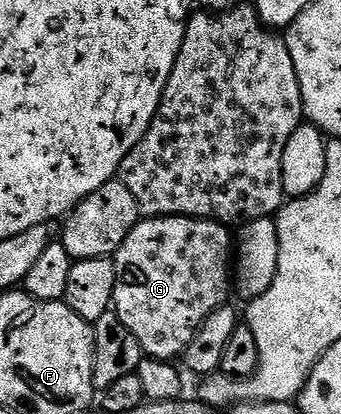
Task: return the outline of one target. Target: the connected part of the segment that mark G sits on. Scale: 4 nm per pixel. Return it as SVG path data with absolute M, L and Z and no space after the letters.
M148 217L140 219L133 227L133 231L129 231L125 243L121 243L119 250L114 253L113 260L117 271L117 287L113 291L113 299L111 300L113 311L119 316L121 323L125 323L125 327L129 327L129 331L133 331L133 339L137 339L137 343L141 343L144 354L155 357L158 361L182 358L183 352L187 350L189 343L202 327L204 319L213 310L228 304L227 289L229 293L229 286L233 281L233 233L228 226L218 221L197 217Z

